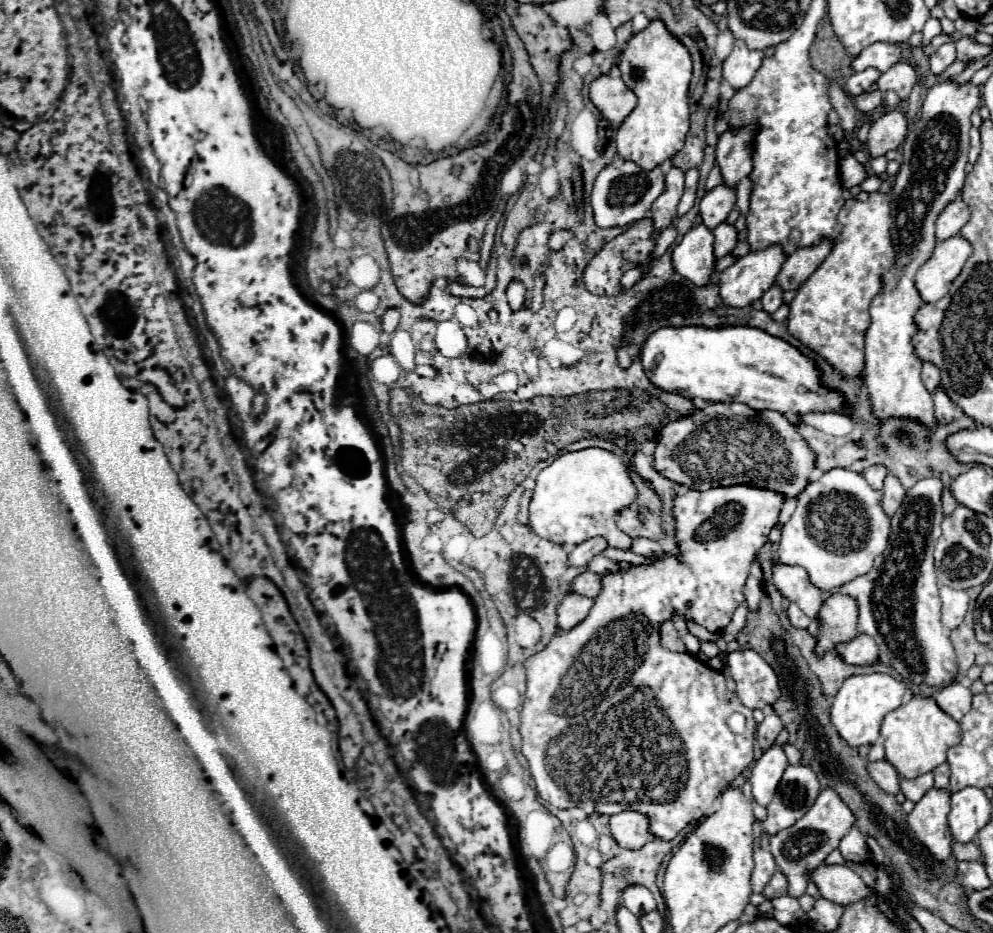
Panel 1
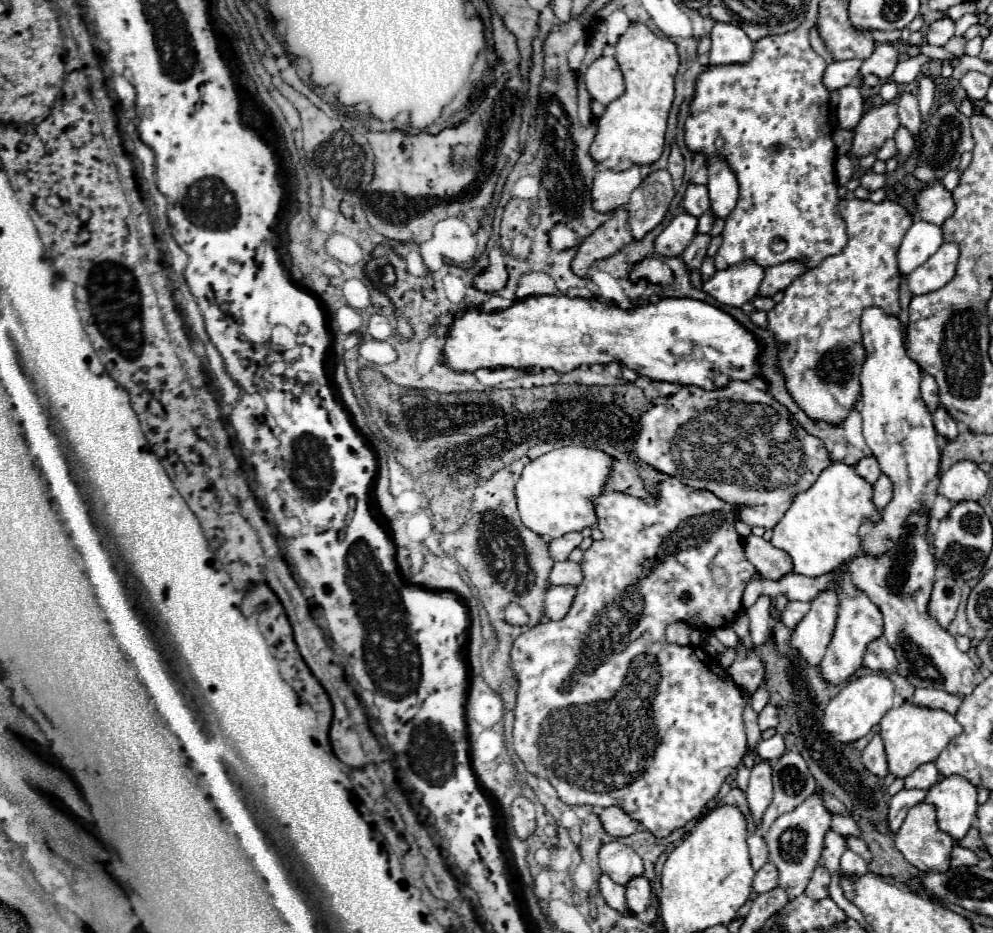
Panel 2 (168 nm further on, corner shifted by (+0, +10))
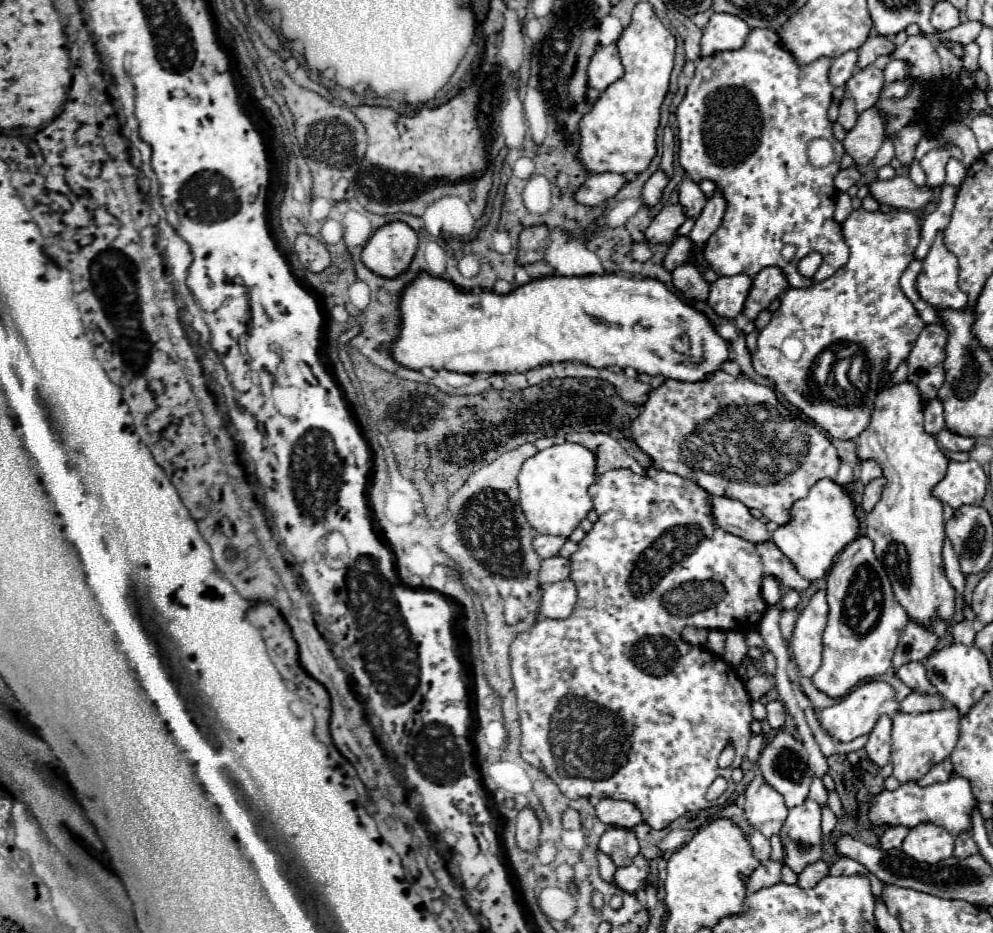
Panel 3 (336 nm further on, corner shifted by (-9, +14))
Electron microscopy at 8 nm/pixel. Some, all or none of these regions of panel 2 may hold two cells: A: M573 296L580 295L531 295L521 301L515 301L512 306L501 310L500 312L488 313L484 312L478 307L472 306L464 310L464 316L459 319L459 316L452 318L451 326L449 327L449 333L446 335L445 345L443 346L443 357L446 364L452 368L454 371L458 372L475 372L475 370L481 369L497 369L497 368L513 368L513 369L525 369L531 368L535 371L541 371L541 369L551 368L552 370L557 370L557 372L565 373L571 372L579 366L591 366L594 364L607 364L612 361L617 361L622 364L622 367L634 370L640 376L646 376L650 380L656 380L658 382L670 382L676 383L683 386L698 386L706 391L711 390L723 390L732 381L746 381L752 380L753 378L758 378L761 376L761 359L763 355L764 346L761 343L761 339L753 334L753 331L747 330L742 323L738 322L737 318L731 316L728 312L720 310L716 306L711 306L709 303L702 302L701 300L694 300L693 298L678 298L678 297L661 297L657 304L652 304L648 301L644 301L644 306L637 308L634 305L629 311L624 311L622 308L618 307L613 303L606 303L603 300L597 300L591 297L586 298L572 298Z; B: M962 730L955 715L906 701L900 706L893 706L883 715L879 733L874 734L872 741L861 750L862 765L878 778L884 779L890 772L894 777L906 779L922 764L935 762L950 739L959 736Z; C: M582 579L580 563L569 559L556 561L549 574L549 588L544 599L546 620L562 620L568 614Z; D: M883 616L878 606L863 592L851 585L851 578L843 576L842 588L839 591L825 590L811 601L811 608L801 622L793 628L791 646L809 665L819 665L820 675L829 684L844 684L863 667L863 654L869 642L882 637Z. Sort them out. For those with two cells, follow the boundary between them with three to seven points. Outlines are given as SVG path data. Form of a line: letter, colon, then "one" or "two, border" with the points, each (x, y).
A: one
B: two, border (879, 733), (885, 752), (889, 771)
C: two, border (549, 585), (571, 584), (577, 586)
D: two, border (837, 591), (837, 617), (829, 644), (823, 653), (819, 665)

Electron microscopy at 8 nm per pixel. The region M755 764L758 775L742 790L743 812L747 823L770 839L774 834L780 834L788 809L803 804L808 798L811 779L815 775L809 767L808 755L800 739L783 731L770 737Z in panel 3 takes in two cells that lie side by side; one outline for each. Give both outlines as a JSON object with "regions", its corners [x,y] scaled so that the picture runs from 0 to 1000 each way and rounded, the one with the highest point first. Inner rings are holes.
{"regions":[[[[789,783],[776,789],[760,819],[762,829],[768,832],[772,841],[777,842],[777,846],[789,853],[793,867],[809,862],[814,855],[817,835],[821,831],[815,822],[813,806],[803,789]]],[[[765,830],[760,832],[756,839],[748,845],[747,851],[749,852],[748,870],[752,882],[762,889],[763,892],[768,893],[768,896],[772,899],[775,899],[779,894],[784,895],[794,874],[789,853],[780,846],[777,846],[777,842],[772,841],[772,838]]]]}

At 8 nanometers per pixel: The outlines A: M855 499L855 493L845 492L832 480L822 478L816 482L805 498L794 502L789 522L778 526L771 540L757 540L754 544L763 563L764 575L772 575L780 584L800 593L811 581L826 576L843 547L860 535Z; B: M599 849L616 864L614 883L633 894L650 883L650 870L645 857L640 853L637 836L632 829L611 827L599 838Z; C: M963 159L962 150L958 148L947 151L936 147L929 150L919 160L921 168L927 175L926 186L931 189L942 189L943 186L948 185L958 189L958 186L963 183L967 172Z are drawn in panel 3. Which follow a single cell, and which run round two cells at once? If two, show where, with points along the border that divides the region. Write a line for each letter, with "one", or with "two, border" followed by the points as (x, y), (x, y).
A: two, border (772, 540), (794, 569), (810, 582)
B: two, border (640, 853), (637, 853), (626, 865), (616, 867)
C: two, border (962, 161), (953, 156), (946, 163), (946, 184)

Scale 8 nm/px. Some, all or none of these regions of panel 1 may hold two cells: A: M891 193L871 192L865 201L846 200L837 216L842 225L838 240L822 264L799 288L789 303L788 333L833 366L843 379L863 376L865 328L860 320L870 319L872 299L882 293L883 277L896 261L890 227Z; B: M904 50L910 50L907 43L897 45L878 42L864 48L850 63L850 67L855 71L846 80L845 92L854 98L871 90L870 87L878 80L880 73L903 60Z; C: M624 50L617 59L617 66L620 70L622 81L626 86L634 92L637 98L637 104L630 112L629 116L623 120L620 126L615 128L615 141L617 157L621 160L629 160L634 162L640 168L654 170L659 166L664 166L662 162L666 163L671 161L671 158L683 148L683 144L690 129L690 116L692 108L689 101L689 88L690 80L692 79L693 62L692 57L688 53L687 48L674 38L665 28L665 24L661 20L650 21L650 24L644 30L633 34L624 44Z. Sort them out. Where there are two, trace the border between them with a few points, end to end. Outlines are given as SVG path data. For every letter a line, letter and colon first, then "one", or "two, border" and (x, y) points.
A: one
B: two, border (855, 71), (866, 67), (874, 67), (881, 72)
C: one

